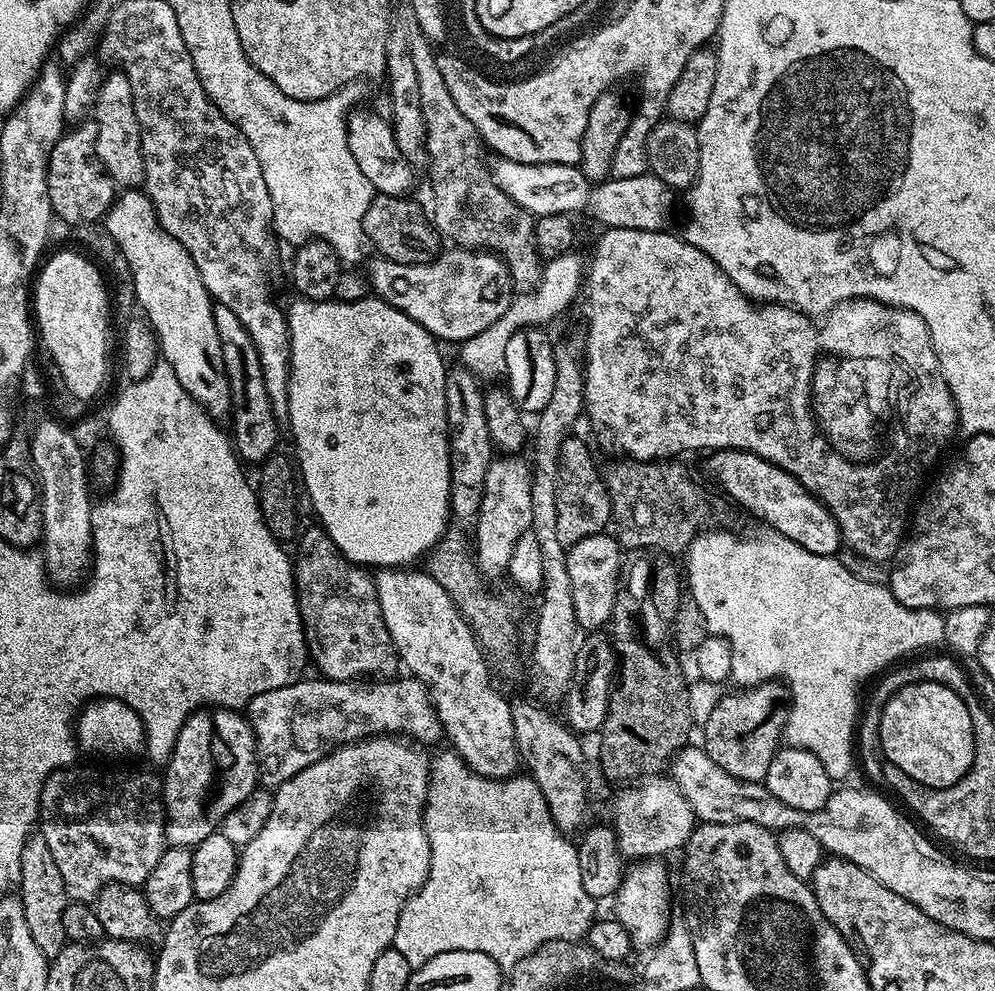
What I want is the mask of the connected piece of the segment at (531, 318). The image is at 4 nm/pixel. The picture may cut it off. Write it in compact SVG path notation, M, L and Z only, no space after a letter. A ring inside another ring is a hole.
M576 250L563 252L561 256L547 261L543 265L540 281L531 292L513 295L512 305L506 310L506 314L502 314L502 318L498 318L498 322L494 322L494 326L486 326L482 334L474 334L474 338L465 340L459 345L459 363L477 378L503 377L506 366L506 346L510 338L514 338L514 334L523 328L548 326L559 312L564 312L571 306L579 290L581 293L586 264L585 261L580 261L578 252Z

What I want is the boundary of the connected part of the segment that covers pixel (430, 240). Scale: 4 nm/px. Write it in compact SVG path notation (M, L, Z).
M373 195L366 210L364 229L373 249L383 259L403 264L429 264L442 251L442 237L430 223L425 209L423 212L414 201L408 199L407 195Z

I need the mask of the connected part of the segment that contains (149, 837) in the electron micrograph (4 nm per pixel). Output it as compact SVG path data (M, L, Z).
M69 766L67 768L60 768L58 771L49 774L44 783L44 789L40 791L40 815L38 817L39 831L46 838L46 846L50 846L50 854L54 858L54 866L58 866L58 874L62 874L62 882L68 891L69 901L95 901L98 893L101 892L107 884L144 885L166 849L166 841L164 838L164 801L162 799L162 788L158 783L157 777L155 780L148 772L136 772L133 776L127 776L124 772L103 772L100 768L76 767L77 766Z

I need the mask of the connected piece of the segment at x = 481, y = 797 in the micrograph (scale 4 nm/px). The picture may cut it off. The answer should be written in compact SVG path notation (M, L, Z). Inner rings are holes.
M447 751L442 753L437 760L433 759L428 770L428 797L424 803L424 833L428 839L430 868L422 887L409 896L400 912L394 941L398 954L402 954L402 958L406 958L409 962L423 962L438 954L446 954L450 950L481 952L488 956L502 956L503 965L511 970L517 961L526 958L526 954L534 954L534 950L538 950L538 946L546 942L551 940L583 941L586 929L592 925L594 919L594 913L592 913L594 900L590 894L586 894L586 889L582 886L582 870L577 845L573 841L568 841L571 839L557 828L546 806L546 798L542 790L538 790L536 783L527 774L513 774L502 780L491 780L488 776L479 776L456 755L455 751Z

